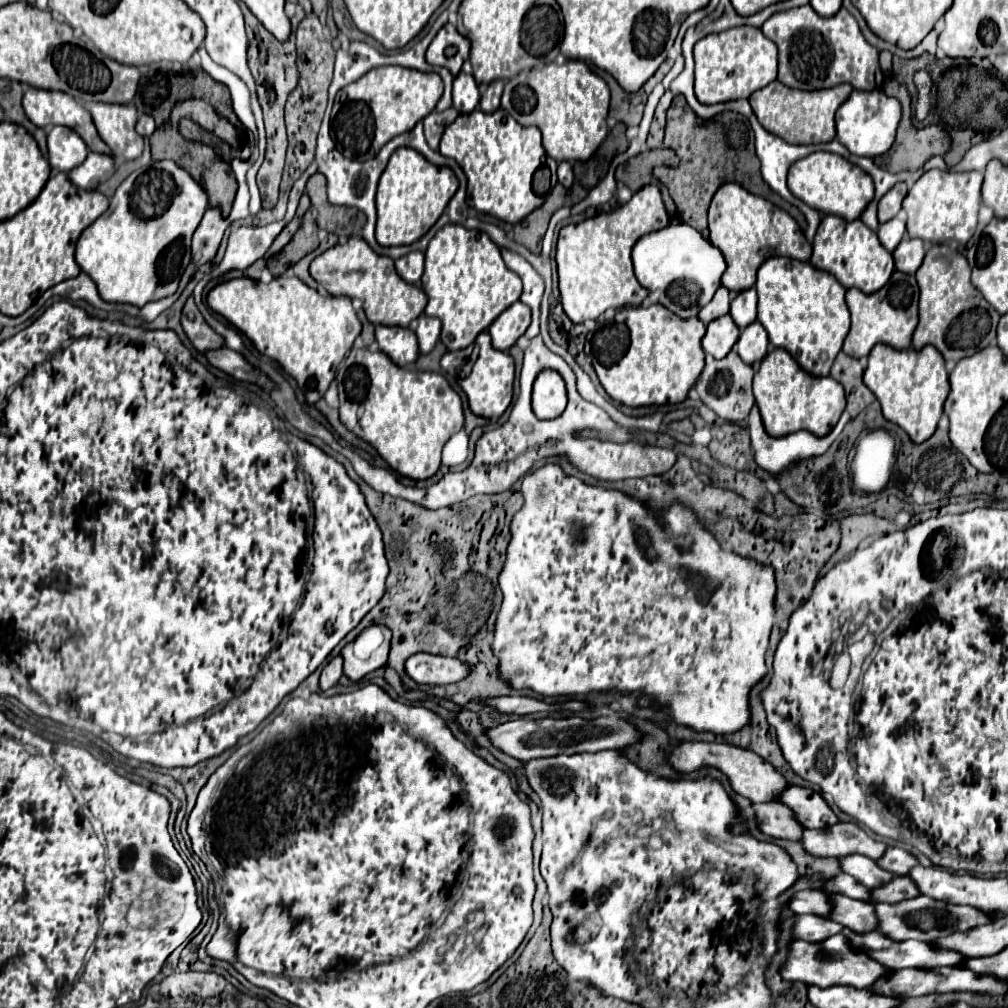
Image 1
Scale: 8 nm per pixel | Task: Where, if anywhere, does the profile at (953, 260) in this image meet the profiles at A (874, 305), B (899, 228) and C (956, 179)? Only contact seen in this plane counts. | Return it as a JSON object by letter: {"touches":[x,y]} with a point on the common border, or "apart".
{"A":{"touches":[918,308]},"B":"apart","C":{"touches":[940,243]}}

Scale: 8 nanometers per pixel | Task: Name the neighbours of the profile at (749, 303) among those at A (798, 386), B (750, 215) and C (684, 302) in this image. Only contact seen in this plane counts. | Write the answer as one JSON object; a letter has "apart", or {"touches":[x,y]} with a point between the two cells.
{"A":"apart","B":{"touches":[743,289]},"C":"apart"}

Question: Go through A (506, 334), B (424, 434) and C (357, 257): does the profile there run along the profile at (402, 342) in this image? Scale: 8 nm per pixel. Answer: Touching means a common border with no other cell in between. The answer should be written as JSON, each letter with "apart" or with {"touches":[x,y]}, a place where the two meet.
{"A":"apart","B":{"touches":[391,358]},"C":{"touches":[393,325]}}

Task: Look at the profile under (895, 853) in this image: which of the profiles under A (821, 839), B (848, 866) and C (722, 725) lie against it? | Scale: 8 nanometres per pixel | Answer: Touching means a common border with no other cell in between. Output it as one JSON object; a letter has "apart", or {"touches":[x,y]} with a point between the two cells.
{"A":{"touches":[883,854]},"B":{"touches":[885,868]},"C":"apart"}

